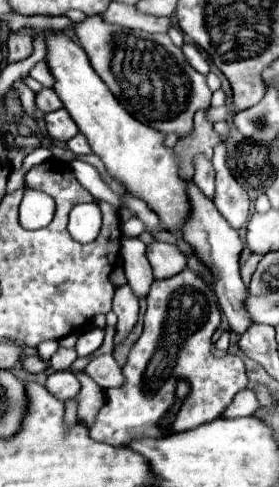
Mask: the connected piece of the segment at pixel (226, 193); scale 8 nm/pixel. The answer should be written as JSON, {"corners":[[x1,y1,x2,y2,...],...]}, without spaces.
{"corners":[[219,143,213,155,213,167,217,173,215,207,229,221,231,227,241,229,249,219,249,195,239,185,239,181,231,177,231,171,227,169,225,161,227,161,227,149,225,143]]}

